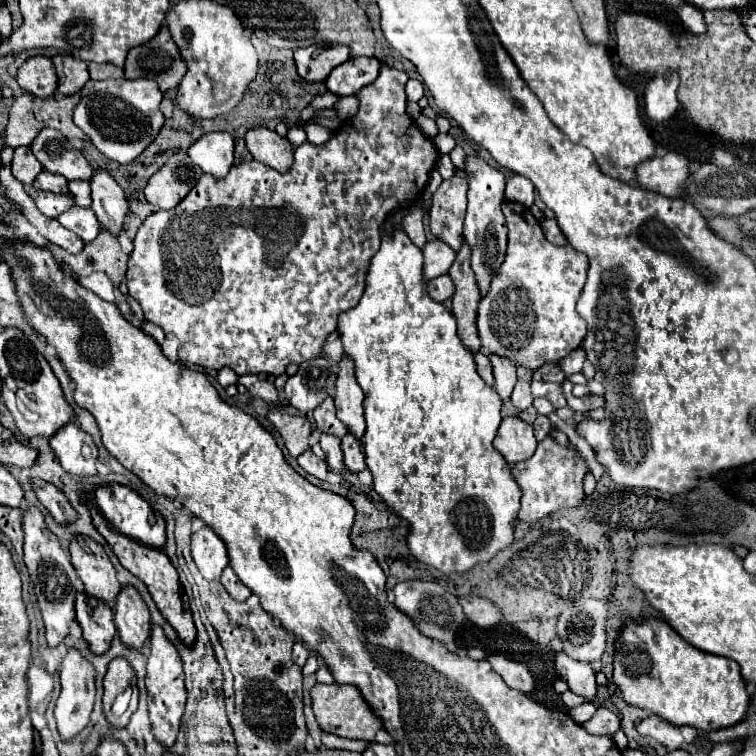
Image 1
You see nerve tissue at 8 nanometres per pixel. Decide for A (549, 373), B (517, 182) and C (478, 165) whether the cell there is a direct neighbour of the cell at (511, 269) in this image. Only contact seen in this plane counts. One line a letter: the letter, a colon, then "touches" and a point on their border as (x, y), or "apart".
A: touches (545, 363)
B: touches (518, 203)
C: touches (506, 249)

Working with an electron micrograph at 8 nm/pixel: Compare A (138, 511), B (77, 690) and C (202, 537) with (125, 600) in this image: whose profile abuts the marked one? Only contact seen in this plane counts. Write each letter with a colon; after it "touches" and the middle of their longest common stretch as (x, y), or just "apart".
A: apart
B: apart
C: apart

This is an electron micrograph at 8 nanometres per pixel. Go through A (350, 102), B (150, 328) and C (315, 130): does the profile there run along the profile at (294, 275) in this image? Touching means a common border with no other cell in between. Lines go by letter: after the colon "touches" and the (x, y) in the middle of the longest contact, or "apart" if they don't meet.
A: touches (357, 108)
B: touches (159, 327)
C: touches (321, 143)

